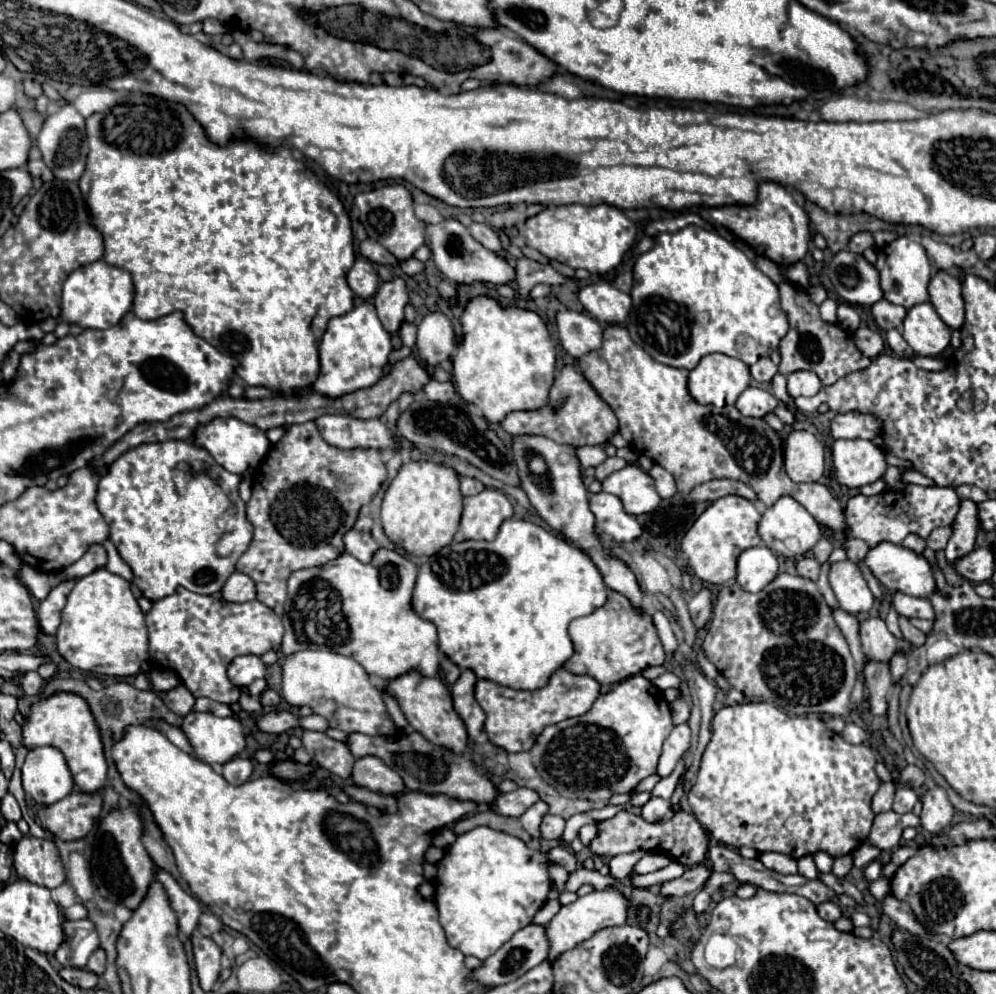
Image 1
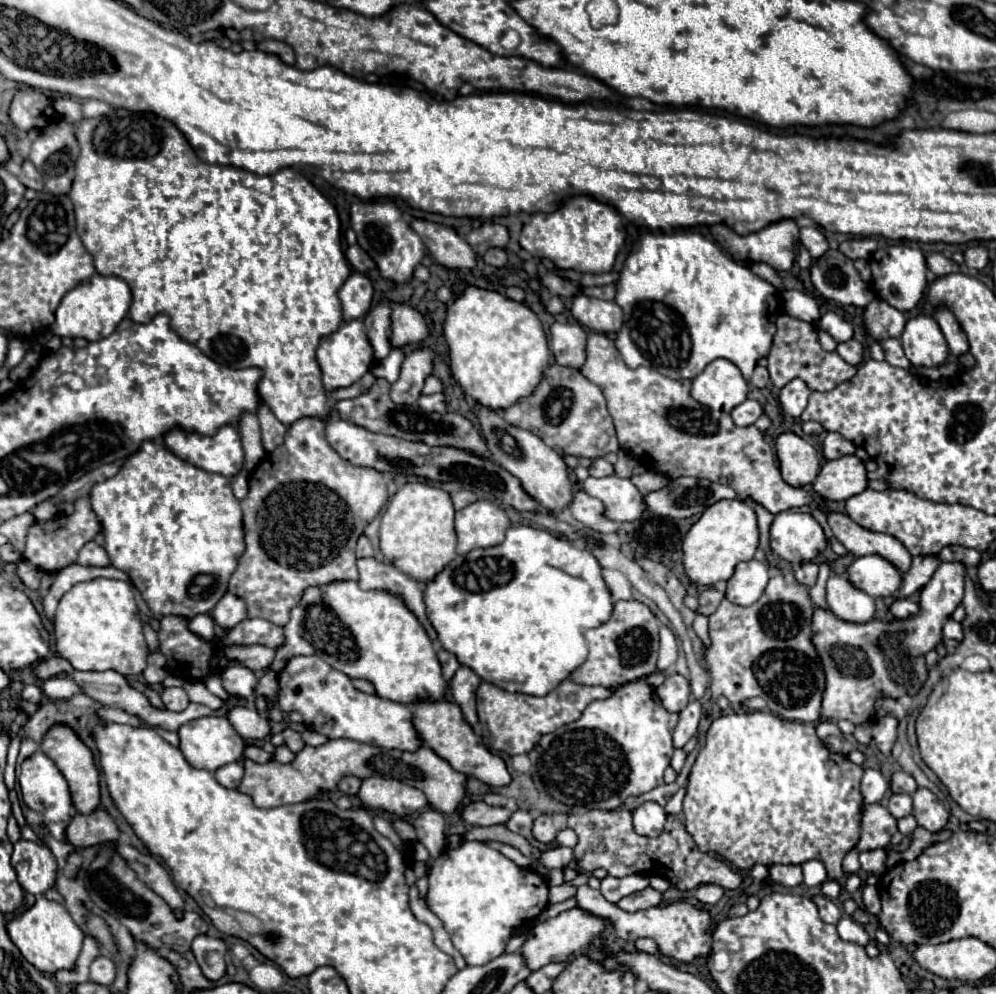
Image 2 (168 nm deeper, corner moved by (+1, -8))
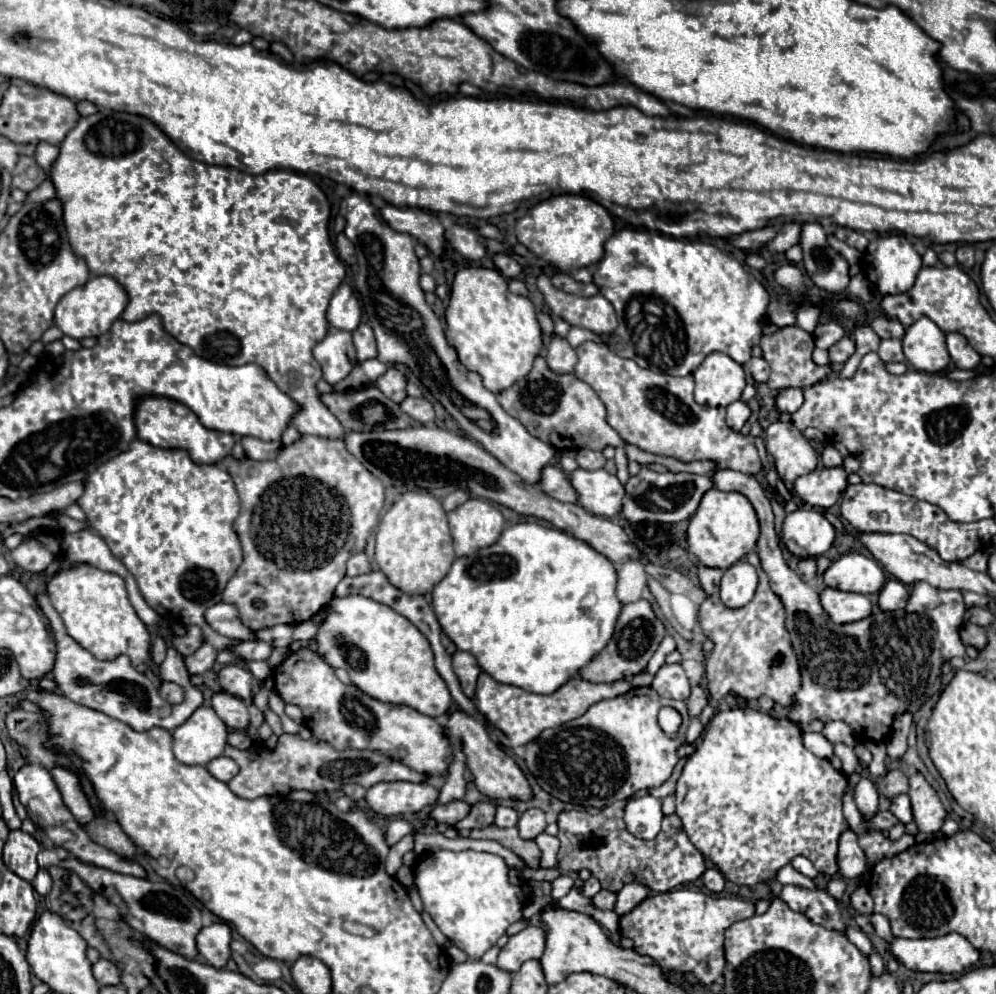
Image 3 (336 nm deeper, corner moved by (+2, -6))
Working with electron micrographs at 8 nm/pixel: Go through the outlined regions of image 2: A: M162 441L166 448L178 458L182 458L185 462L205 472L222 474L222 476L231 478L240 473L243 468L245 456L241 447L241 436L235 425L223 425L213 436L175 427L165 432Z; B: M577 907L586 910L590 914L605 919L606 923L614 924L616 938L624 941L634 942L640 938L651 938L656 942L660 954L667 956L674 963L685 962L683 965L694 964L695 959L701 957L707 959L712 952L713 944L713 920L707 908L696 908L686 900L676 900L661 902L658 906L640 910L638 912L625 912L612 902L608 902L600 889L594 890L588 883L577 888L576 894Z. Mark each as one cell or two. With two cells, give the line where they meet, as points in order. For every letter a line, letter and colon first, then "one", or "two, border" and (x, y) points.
A: one
B: one

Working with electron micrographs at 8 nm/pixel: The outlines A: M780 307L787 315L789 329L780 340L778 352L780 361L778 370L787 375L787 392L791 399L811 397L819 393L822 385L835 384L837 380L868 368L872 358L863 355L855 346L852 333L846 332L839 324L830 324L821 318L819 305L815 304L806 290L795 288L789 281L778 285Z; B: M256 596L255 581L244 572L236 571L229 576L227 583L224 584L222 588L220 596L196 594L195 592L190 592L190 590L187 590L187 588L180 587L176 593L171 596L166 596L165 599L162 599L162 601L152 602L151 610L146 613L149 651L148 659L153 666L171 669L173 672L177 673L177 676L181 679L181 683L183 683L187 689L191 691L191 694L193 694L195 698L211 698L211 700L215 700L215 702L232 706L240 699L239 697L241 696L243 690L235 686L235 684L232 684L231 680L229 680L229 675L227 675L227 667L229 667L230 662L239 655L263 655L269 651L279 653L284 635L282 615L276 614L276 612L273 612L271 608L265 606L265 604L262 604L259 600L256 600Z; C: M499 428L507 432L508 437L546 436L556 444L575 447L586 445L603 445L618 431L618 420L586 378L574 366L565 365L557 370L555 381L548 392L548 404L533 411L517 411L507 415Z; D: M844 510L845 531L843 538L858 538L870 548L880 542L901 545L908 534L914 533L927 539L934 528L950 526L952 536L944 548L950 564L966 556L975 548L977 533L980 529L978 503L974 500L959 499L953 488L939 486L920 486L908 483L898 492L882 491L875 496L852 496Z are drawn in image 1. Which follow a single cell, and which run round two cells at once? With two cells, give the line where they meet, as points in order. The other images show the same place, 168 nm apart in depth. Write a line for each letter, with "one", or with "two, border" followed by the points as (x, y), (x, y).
A: two, border (787, 375), (792, 371), (809, 370), (818, 377), (822, 384)
B: two, border (220, 595), (223, 600), (228, 602), (242, 602), (255, 599)
C: one
D: two, border (960, 499), (958, 510), (954, 515), (951, 526)

